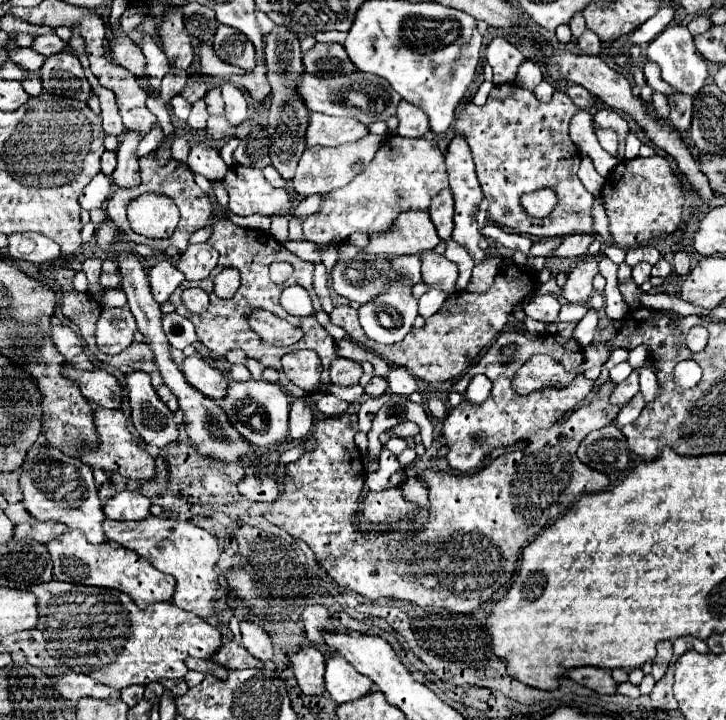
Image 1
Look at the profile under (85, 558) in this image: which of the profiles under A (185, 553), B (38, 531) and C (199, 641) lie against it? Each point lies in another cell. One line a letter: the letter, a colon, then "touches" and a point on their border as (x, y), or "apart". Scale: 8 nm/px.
A: touches (148, 561)
B: touches (55, 537)
C: touches (112, 588)

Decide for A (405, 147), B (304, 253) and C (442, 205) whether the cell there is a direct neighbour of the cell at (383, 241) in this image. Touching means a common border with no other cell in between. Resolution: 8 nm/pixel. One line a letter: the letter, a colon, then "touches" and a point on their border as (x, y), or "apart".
A: touches (396, 220)
B: apart
C: touches (434, 225)

